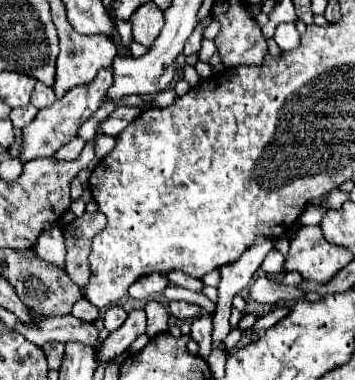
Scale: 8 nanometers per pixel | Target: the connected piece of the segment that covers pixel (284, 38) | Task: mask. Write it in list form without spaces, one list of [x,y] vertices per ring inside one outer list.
[[[279,23],[277,25],[277,31],[273,35],[275,43],[285,49],[285,51],[291,51],[299,45],[299,33],[295,29],[295,23]]]

